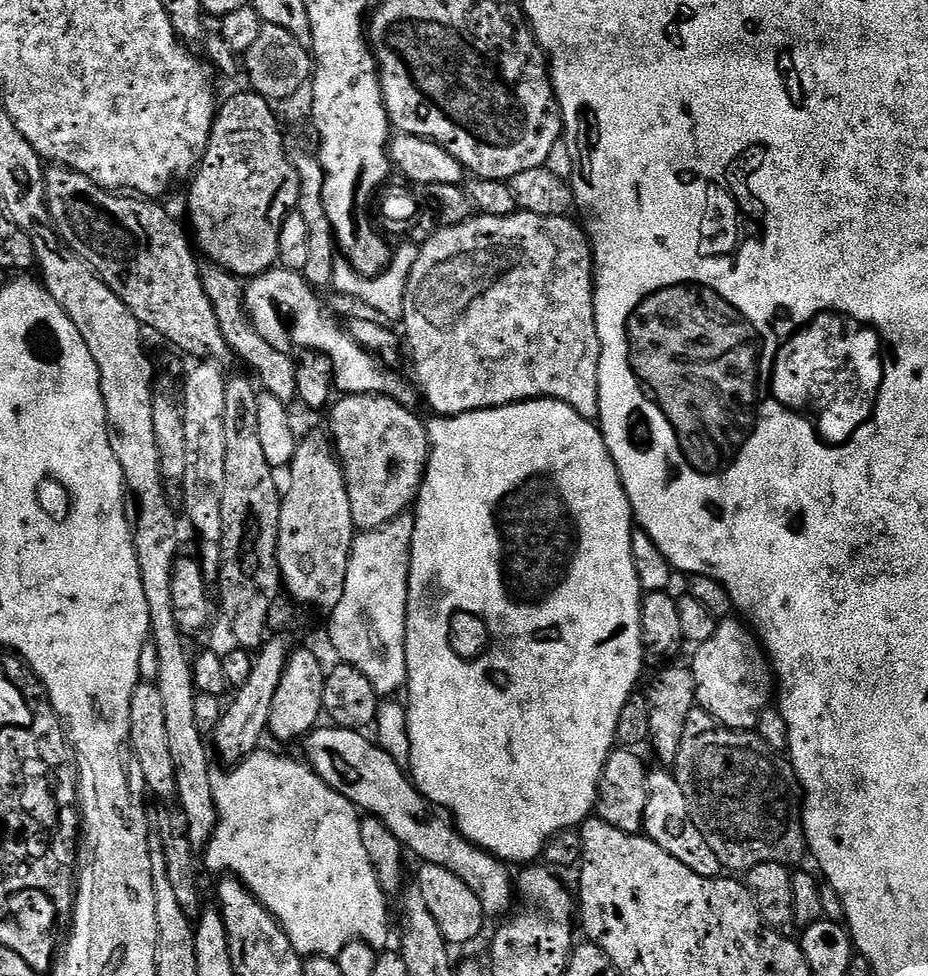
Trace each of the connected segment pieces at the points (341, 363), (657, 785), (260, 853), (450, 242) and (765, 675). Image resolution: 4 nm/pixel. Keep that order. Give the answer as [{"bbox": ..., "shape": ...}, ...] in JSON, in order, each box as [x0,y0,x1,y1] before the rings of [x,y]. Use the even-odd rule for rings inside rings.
[{"bbox":[244,266,418,405],"shape":[[[277,266],[247,281],[244,302],[258,333],[276,348],[283,349],[289,336],[300,350],[321,352],[327,356],[332,363],[332,378],[337,393],[350,396],[390,396],[399,404],[415,405],[415,400],[418,400],[417,389],[411,383],[408,385],[398,373],[391,372],[391,367],[385,366],[359,344],[349,329],[344,324],[340,325],[332,317],[331,310],[315,295],[319,296],[301,273]],[[284,324],[292,324],[292,329],[287,332]]]},{"bbox":[643,770,722,877],"shape":[[[652,770],[648,773],[648,797],[646,798],[643,835],[658,846],[662,846],[662,850],[666,850],[674,858],[678,858],[678,862],[690,866],[694,874],[719,877],[722,869],[718,862],[718,854],[710,850],[710,845],[706,842],[702,830],[694,826],[690,818],[690,806],[686,806],[686,794],[682,794],[682,786],[678,786],[676,777],[671,771],[660,771],[664,772]]]},{"bbox":[204,750,390,958],"shape":[[[257,750],[251,752],[246,759],[241,764],[229,767],[229,768],[216,768],[213,769],[211,774],[211,789],[214,792],[214,802],[216,803],[216,812],[220,816],[220,821],[216,824],[216,829],[214,834],[208,840],[208,845],[204,849],[204,855],[206,855],[206,866],[212,872],[224,872],[220,874],[231,874],[235,879],[241,880],[248,889],[254,893],[257,898],[260,899],[261,904],[263,904],[266,910],[270,910],[270,914],[279,920],[280,925],[284,933],[290,938],[290,942],[298,950],[305,950],[304,948],[309,948],[307,951],[312,954],[319,954],[321,956],[326,956],[329,958],[335,958],[338,953],[342,950],[342,946],[346,946],[350,942],[355,940],[364,940],[372,948],[380,950],[385,947],[384,944],[388,940],[388,904],[390,904],[389,897],[385,896],[382,886],[378,886],[378,878],[374,874],[374,866],[370,866],[370,854],[366,854],[366,849],[362,847],[362,830],[360,829],[360,821],[362,819],[361,813],[357,808],[353,806],[349,800],[346,799],[342,794],[338,794],[330,786],[326,786],[326,782],[322,782],[322,778],[318,778],[318,774],[310,765],[307,764],[303,759],[297,758],[297,760],[291,760],[288,756],[275,756],[272,752],[264,752],[265,750]]]},{"bbox":[402,210,600,421],"shape":[[[523,210],[517,211],[515,216],[482,216],[476,214],[473,218],[462,222],[460,225],[441,227],[432,233],[429,241],[419,245],[420,253],[414,262],[414,270],[410,270],[410,278],[406,286],[406,306],[404,307],[404,319],[402,327],[408,335],[408,344],[412,347],[412,356],[416,359],[416,380],[419,395],[433,408],[437,417],[461,416],[467,412],[480,412],[484,408],[504,408],[507,404],[521,404],[523,400],[561,400],[566,406],[570,406],[582,418],[595,421],[600,414],[600,383],[598,382],[598,366],[600,365],[600,339],[598,338],[598,326],[596,325],[596,281],[595,281],[595,257],[592,254],[591,240],[587,231],[568,216],[544,216],[530,214]]]},{"bbox":[690,618,774,729],"shape":[[[724,618],[717,623],[714,634],[706,638],[695,652],[690,667],[698,685],[697,705],[725,728],[755,729],[758,718],[770,707],[771,700],[768,699],[774,696],[774,673],[756,633],[739,619]]]}]

